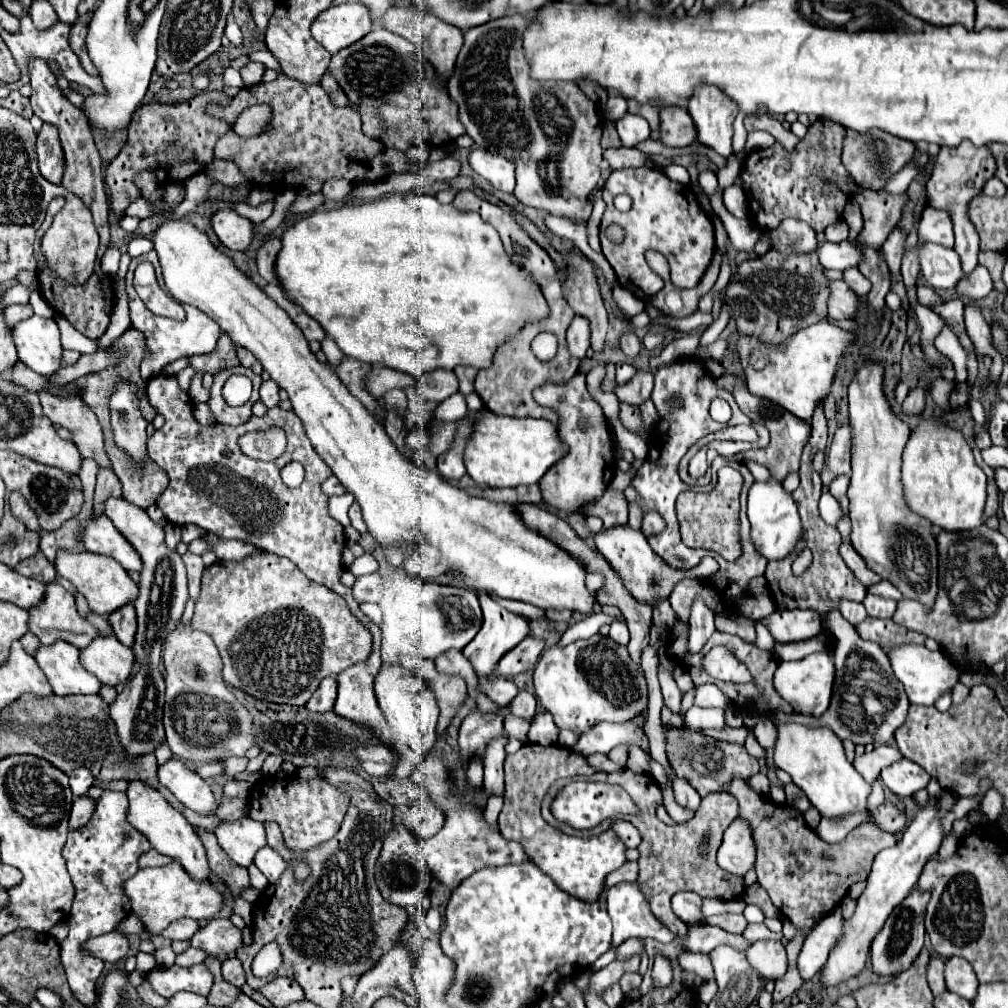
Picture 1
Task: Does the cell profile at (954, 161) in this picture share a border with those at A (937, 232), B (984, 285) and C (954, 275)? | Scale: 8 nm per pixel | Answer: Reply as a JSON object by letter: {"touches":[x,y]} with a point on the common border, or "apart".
{"A":{"touches":[950,219]},"B":{"touches":[971,271]},"C":{"touches":[960,261]}}

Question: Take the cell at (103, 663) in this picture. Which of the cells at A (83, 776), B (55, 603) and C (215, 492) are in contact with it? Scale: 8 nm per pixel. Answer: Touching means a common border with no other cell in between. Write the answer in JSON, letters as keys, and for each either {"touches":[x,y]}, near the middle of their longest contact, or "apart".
{"A":"apart","B":{"touches":[90,642]},"C":"apart"}

